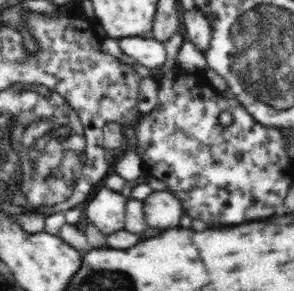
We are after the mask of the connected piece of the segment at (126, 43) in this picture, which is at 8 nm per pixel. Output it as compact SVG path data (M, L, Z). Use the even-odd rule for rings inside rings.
M149 36L125 37L118 39L118 41L121 50L129 57L133 57L137 64L157 69L167 60L167 52L163 42Z

